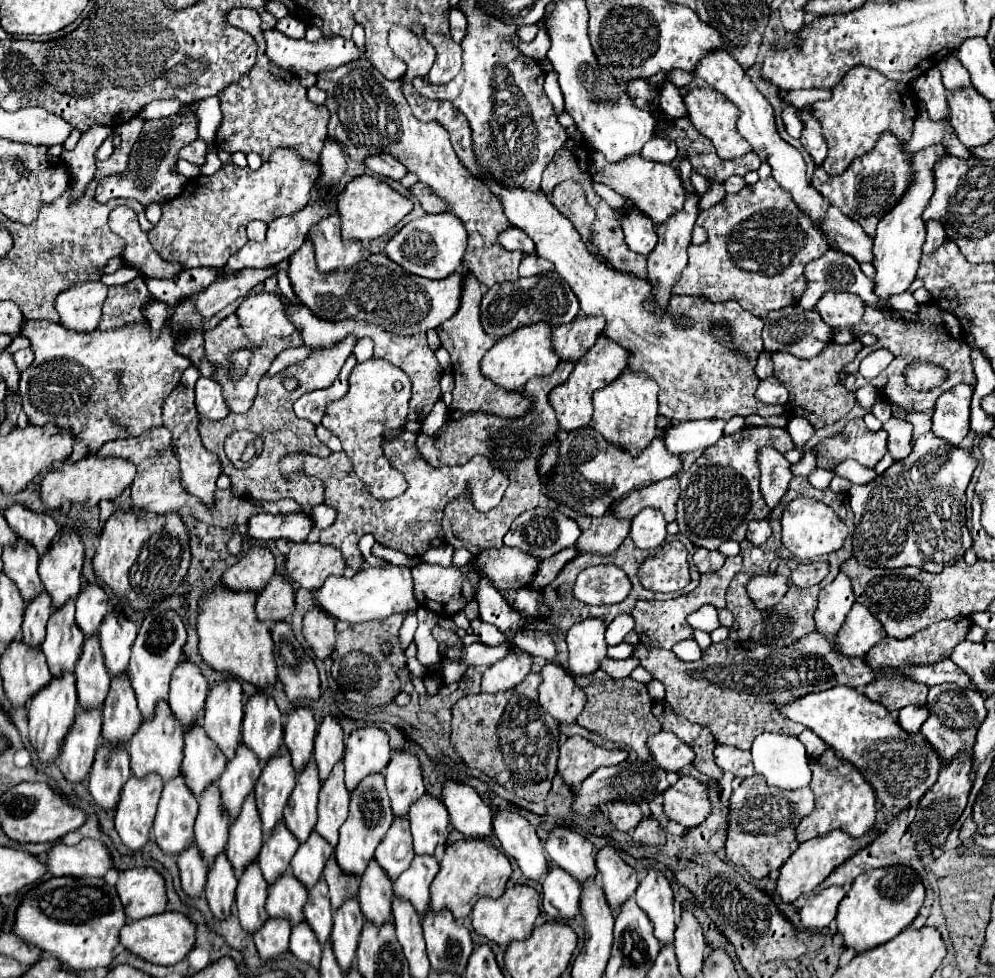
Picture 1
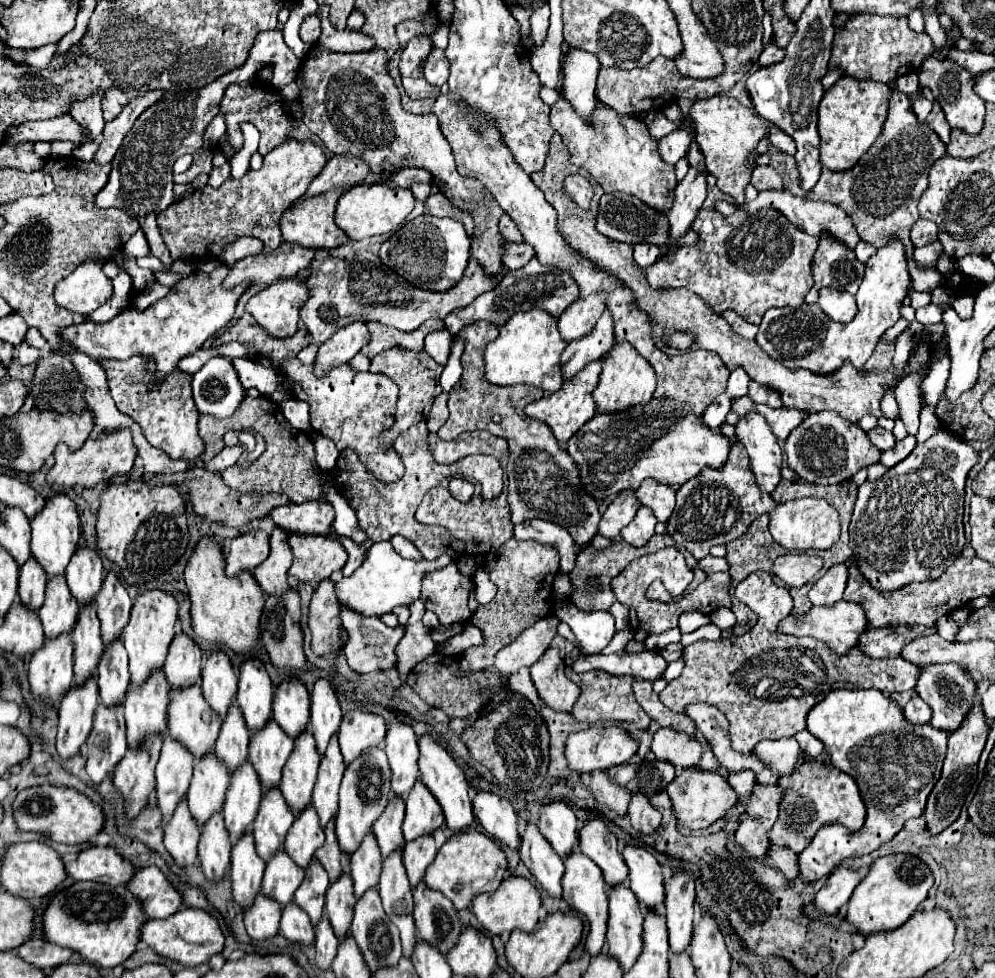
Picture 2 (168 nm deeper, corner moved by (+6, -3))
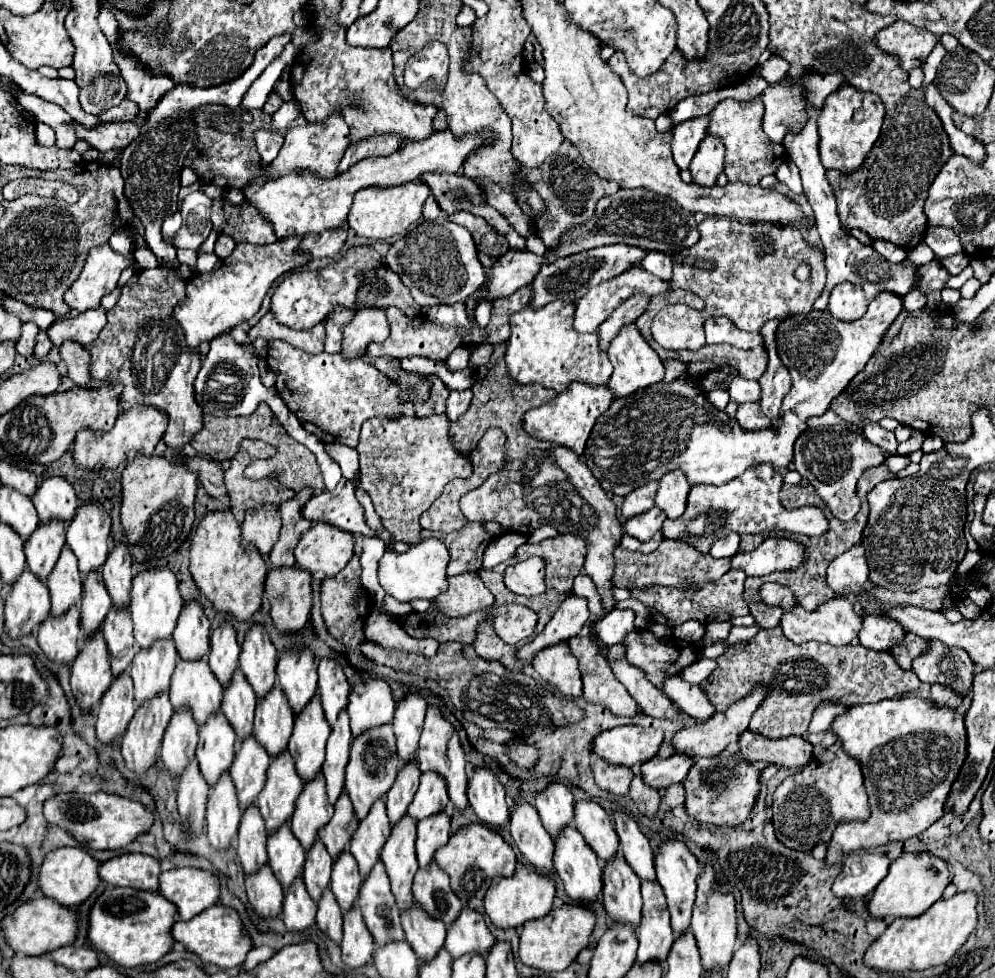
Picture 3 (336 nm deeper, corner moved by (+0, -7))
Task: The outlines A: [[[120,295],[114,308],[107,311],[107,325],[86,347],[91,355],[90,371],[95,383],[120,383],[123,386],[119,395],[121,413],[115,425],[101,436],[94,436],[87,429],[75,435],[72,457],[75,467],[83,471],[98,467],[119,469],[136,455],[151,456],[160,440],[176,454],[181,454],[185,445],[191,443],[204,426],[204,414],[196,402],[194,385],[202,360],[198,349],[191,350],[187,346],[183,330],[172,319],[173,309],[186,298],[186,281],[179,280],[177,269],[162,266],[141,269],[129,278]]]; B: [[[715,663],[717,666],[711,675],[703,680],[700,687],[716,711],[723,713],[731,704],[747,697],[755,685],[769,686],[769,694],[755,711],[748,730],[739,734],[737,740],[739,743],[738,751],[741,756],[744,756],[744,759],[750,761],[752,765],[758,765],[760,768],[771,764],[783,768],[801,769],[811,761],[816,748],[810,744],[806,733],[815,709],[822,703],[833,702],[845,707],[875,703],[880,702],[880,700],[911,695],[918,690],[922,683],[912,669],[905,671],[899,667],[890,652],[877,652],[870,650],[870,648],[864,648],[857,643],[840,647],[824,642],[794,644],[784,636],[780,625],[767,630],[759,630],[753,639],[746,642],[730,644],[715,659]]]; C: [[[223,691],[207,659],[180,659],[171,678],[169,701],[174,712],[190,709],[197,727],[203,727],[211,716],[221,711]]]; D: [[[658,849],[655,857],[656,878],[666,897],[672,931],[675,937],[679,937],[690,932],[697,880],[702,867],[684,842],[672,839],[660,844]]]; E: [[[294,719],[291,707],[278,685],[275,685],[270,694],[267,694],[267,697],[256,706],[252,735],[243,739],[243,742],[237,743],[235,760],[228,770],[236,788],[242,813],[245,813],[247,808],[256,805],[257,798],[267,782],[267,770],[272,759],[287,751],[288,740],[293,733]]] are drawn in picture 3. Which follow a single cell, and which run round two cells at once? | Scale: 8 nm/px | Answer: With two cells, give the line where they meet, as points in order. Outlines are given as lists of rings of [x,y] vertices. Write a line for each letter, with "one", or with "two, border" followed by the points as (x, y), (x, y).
A: two, border (121, 411), (140, 403), (156, 407), (167, 419), (162, 439)
B: two, border (748, 730), (775, 739), (789, 735), (805, 736)
C: one
D: one
E: two, border (251, 735), (261, 747), (272, 758)

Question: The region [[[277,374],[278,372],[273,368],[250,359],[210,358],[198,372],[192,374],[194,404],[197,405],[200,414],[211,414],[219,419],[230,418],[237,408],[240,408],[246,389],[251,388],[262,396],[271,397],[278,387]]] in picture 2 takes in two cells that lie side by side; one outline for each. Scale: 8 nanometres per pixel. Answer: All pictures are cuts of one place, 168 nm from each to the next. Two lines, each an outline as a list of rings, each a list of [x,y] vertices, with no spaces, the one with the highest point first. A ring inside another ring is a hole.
[[[214,357],[207,360],[198,372],[192,374],[191,387],[193,401],[200,414],[211,414],[219,419],[233,416],[237,408],[240,408],[245,395],[245,389],[239,381],[237,370],[231,363],[231,359],[225,357]]]
[[[243,358],[231,359],[231,363],[239,374],[239,381],[243,385],[243,389],[251,388],[265,397],[271,397],[271,394],[277,390],[278,372],[273,368]]]

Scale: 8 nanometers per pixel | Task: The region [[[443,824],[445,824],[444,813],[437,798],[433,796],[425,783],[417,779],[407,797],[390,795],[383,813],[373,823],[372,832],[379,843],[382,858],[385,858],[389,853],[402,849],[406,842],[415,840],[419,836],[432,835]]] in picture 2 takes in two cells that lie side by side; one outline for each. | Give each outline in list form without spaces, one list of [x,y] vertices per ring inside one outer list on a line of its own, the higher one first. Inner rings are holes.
[[[420,779],[405,797],[405,819],[402,824],[402,836],[406,842],[419,836],[432,835],[445,824],[444,813],[437,798]]]
[[[391,794],[383,813],[373,823],[372,832],[379,843],[382,858],[397,849],[402,849],[406,844],[405,837],[402,836],[405,809],[405,798]]]

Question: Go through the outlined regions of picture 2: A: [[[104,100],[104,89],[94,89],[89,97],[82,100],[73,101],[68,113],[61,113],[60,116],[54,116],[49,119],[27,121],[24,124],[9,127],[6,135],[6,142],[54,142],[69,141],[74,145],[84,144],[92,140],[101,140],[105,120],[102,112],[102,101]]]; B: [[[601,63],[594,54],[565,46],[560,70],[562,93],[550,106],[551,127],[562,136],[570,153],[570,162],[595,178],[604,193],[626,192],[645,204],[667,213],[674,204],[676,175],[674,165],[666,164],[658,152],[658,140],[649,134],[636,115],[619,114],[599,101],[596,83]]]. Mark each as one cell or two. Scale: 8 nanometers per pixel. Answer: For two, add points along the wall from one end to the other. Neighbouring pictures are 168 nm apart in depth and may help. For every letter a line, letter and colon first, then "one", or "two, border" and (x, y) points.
A: two, border (69, 111), (70, 115), (85, 129), (87, 133), (85, 141)
B: two, border (561, 96), (572, 105), (579, 115), (585, 118), (588, 117), (600, 101)

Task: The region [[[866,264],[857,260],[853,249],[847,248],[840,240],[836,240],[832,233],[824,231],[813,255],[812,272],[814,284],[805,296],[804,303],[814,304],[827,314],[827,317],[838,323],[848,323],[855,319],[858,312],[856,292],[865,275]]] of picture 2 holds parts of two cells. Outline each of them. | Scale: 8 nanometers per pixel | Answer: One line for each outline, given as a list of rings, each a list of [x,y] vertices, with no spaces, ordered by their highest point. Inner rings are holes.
[[[824,231],[813,255],[814,284],[804,303],[818,303],[821,288],[833,287],[856,295],[865,275],[866,264],[857,260],[853,249],[847,248],[832,233]]]
[[[833,287],[821,288],[818,306],[828,318],[838,323],[853,321],[858,312],[856,295]]]

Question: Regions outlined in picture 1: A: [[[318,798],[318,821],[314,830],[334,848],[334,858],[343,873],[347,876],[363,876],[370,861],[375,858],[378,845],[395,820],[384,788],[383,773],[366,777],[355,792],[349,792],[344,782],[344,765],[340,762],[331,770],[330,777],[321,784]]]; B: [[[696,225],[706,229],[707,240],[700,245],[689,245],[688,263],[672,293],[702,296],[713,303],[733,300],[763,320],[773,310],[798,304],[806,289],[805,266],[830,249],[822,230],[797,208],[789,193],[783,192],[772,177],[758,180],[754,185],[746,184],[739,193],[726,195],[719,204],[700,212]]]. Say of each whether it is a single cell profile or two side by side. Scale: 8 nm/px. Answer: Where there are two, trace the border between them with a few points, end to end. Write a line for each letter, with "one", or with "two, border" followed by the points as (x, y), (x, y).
A: two, border (350, 792), (347, 816), (338, 828), (338, 839), (335, 847)
B: one

